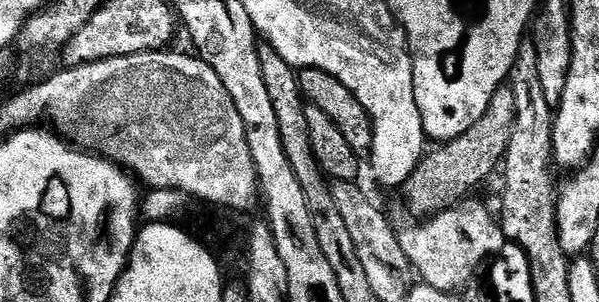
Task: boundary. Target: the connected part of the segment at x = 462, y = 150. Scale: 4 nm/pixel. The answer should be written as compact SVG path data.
M505 84L494 92L482 120L470 124L462 136L443 143L436 151L425 153L418 168L402 187L404 202L413 219L427 220L434 214L465 201L475 186L480 186L492 173L501 169L504 153L510 144L510 132L514 128L514 92Z

